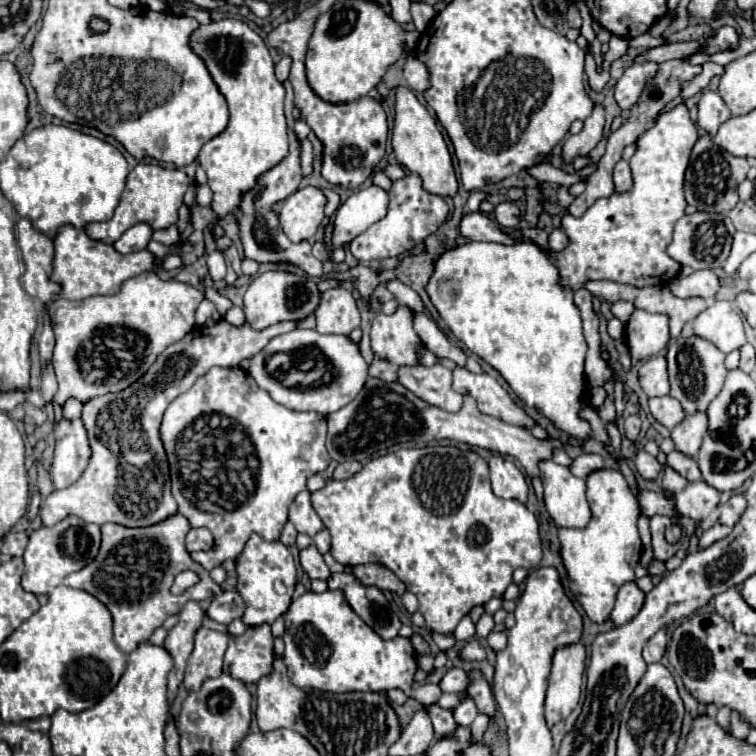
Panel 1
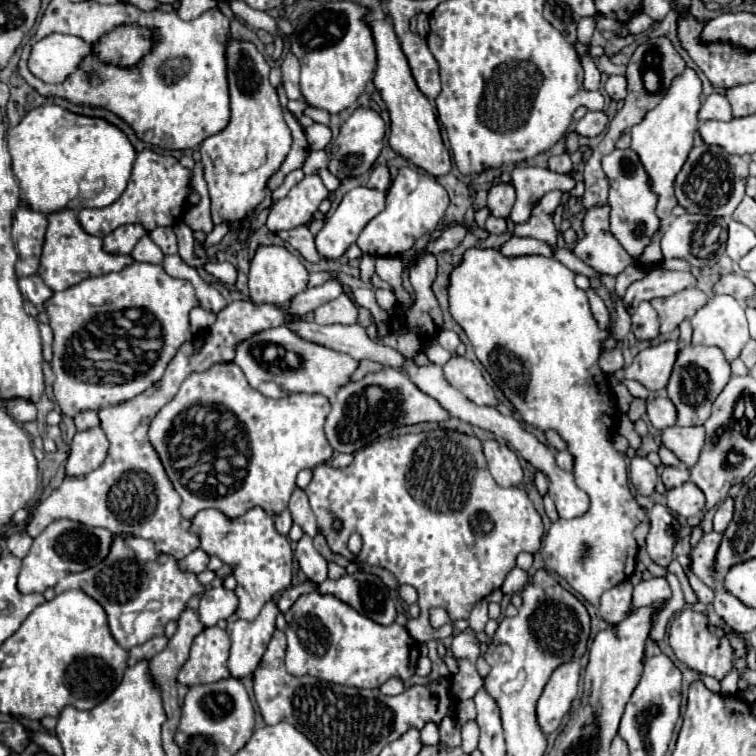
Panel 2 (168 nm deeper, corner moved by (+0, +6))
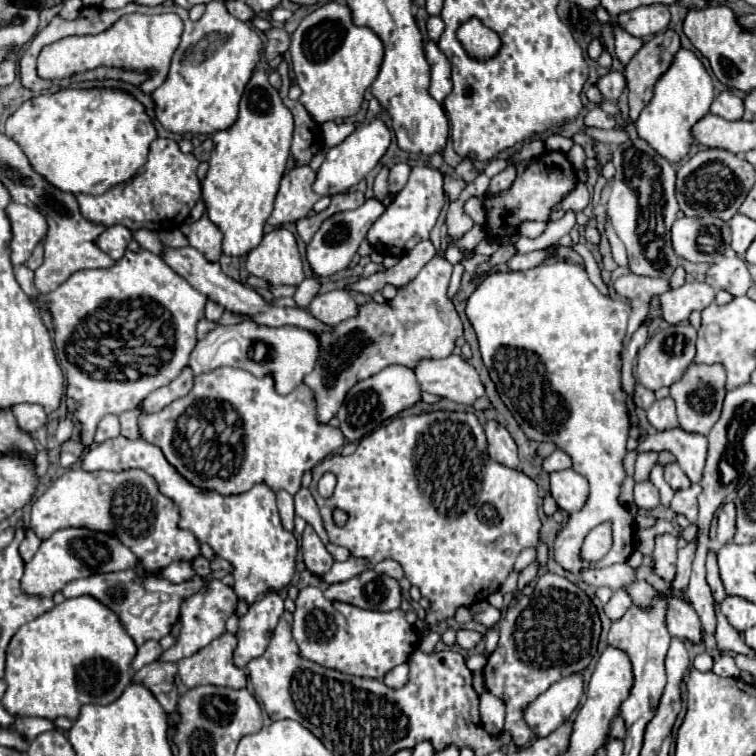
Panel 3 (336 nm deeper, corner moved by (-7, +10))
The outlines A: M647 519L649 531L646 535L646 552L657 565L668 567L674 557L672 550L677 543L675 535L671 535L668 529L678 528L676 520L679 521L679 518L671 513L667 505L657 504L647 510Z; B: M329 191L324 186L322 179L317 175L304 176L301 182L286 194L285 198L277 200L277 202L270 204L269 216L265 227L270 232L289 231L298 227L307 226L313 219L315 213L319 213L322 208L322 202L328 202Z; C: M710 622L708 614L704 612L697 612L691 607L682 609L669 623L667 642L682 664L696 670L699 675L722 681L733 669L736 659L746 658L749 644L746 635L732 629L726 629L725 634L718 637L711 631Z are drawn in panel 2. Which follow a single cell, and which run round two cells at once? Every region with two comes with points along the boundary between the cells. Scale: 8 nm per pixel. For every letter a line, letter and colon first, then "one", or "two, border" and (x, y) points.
A: one
B: one
C: one

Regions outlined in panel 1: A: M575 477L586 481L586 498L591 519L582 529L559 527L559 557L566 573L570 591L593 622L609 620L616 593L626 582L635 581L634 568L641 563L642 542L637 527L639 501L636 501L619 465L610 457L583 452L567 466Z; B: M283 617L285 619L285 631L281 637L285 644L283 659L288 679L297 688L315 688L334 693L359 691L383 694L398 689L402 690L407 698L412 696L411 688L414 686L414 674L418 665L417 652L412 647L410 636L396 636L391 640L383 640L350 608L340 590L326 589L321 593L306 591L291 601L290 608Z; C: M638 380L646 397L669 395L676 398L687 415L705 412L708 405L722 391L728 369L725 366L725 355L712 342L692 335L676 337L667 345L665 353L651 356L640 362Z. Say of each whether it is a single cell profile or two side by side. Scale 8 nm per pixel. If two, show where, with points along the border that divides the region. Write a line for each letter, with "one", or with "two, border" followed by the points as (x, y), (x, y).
A: two, border (618, 469), (612, 466), (602, 466), (598, 469), (593, 469), (585, 479)
B: one
C: two, border (665, 353), (667, 374), (669, 394)

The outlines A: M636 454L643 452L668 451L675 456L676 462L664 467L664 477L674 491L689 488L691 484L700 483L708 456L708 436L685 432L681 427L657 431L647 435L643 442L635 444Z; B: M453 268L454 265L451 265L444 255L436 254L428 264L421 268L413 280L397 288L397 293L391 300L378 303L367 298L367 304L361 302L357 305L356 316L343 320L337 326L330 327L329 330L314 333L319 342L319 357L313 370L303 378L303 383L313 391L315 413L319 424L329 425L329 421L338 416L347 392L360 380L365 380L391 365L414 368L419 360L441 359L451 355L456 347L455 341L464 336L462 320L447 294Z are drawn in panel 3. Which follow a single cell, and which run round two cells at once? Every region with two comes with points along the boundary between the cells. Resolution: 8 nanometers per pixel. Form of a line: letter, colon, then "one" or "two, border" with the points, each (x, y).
A: two, border (676, 460), (683, 472), (692, 483)
B: one

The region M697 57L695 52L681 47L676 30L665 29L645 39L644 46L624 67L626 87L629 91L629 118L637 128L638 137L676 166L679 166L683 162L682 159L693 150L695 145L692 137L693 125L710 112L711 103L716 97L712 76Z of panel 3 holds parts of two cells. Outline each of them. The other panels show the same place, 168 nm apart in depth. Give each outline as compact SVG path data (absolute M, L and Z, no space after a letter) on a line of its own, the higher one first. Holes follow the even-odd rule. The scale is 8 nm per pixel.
M665 29L645 39L644 46L641 47L639 51L633 55L629 63L625 65L624 76L626 78L626 87L629 91L629 118L632 122L636 122L645 105L653 98L653 88L657 80L659 80L659 76L671 66L673 58L675 58L680 48L682 47L677 31Z
M680 48L671 66L659 76L653 88L653 98L634 122L638 137L676 166L693 150L693 125L710 112L711 103L716 97L712 76L697 57L695 52Z

